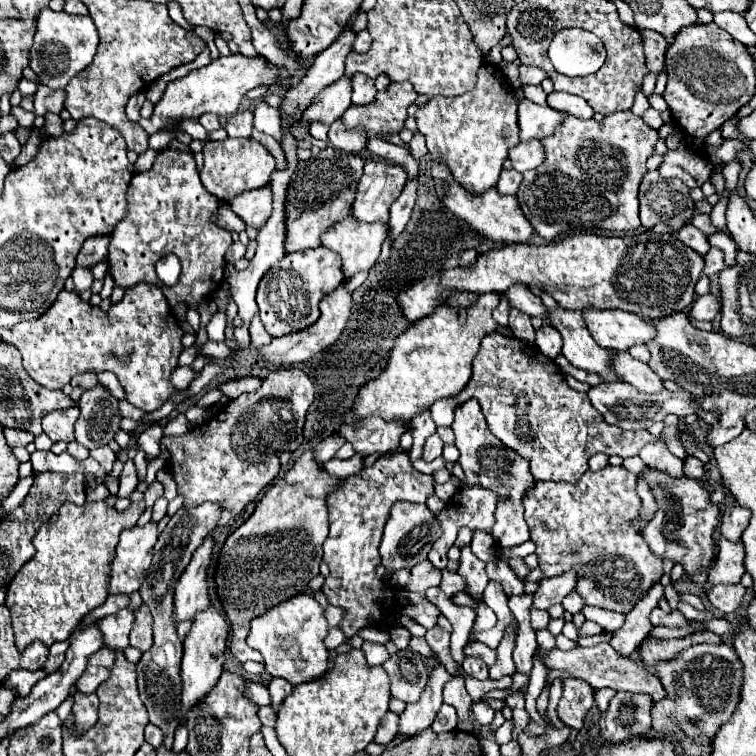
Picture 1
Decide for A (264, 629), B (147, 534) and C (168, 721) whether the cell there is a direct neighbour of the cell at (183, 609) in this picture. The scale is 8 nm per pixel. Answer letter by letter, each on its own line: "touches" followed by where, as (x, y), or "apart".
A: apart
B: apart
C: touches (181, 574)

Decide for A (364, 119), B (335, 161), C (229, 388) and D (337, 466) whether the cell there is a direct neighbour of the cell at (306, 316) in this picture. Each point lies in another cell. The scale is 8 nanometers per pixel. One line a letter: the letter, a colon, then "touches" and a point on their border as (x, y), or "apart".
A: apart
B: touches (303, 250)
C: apart
D: apart

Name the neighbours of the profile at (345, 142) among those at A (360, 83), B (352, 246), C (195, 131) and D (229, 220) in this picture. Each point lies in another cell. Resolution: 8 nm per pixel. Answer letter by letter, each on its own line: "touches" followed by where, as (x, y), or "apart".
A: apart
B: apart
C: apart
D: apart

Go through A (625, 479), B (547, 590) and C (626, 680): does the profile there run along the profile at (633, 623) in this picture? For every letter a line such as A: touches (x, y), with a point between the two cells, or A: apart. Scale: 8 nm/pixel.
A: touches (643, 596)
B: apart
C: touches (617, 651)

